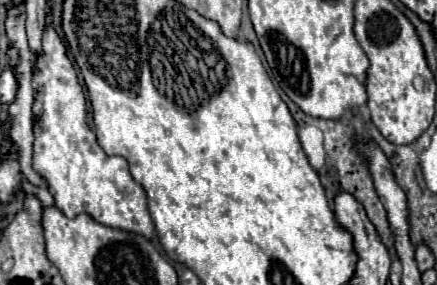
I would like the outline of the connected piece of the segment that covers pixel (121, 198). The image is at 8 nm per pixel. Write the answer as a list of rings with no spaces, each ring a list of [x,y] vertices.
[[[52,27],[46,29],[44,41],[42,41],[42,53],[36,61],[36,73],[32,79],[36,97],[34,97],[34,171],[38,171],[50,185],[50,193],[56,199],[56,207],[66,215],[74,217],[80,213],[88,213],[94,221],[114,227],[126,233],[136,233],[146,239],[152,239],[154,223],[150,219],[148,207],[146,207],[146,193],[144,189],[132,179],[128,171],[128,163],[124,157],[110,157],[102,151],[102,147],[96,141],[94,131],[86,125],[86,97],[82,93],[82,87],[76,77],[76,69],[72,67],[72,61],[66,55],[66,47],[62,39],[56,35]]]

